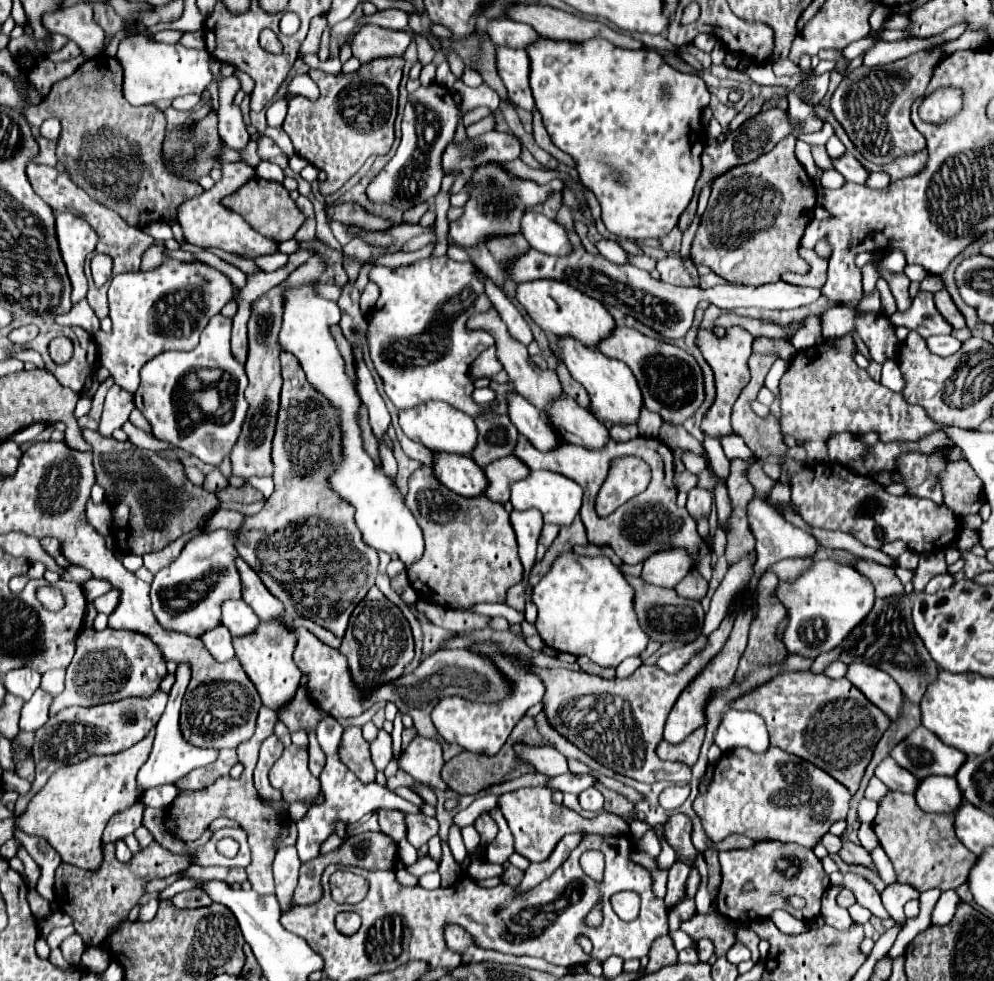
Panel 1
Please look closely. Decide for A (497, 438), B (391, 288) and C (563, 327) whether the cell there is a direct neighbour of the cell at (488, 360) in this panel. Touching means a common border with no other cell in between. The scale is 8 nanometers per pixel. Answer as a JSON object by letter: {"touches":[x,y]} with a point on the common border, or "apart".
{"A":"apart","B":{"touches":[479,355]},"C":"apart"}

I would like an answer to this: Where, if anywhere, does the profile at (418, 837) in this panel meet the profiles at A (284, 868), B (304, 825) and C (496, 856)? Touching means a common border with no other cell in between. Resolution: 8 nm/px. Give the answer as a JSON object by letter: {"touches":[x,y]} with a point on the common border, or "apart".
{"A":"apart","B":{"touches":[413,812]},"C":"apart"}

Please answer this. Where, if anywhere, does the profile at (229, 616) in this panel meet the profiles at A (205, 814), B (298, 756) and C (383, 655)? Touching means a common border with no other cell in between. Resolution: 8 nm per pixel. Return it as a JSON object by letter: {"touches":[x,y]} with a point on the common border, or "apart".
{"A":"apart","B":"apart","C":"apart"}

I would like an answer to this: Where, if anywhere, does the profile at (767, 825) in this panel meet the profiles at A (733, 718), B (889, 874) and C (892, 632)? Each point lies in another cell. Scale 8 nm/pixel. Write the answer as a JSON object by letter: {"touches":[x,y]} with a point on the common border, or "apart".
{"A":{"touches":[748,749]},"B":"apart","C":"apart"}

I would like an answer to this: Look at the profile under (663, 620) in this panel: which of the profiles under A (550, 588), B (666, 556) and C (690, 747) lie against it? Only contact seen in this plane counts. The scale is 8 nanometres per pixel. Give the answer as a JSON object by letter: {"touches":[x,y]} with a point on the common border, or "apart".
{"A":{"touches":[633,607]},"B":{"touches":[655,584]},"C":"apart"}

